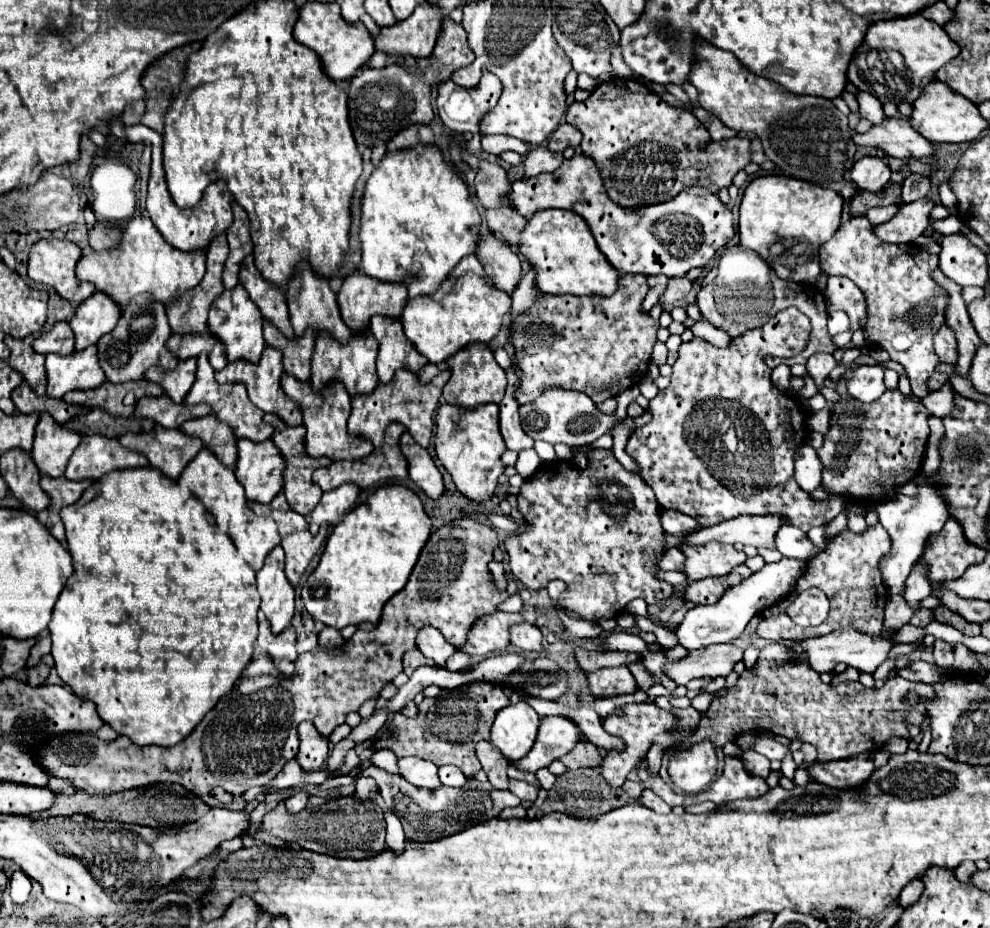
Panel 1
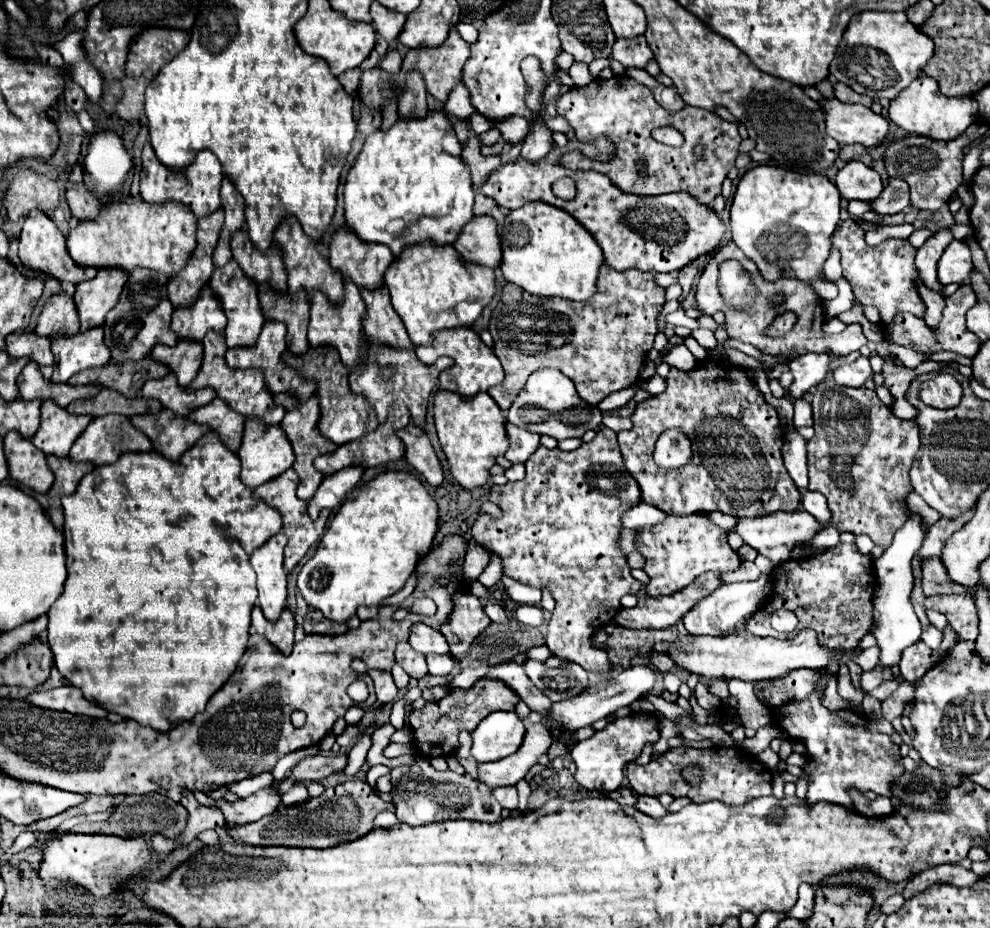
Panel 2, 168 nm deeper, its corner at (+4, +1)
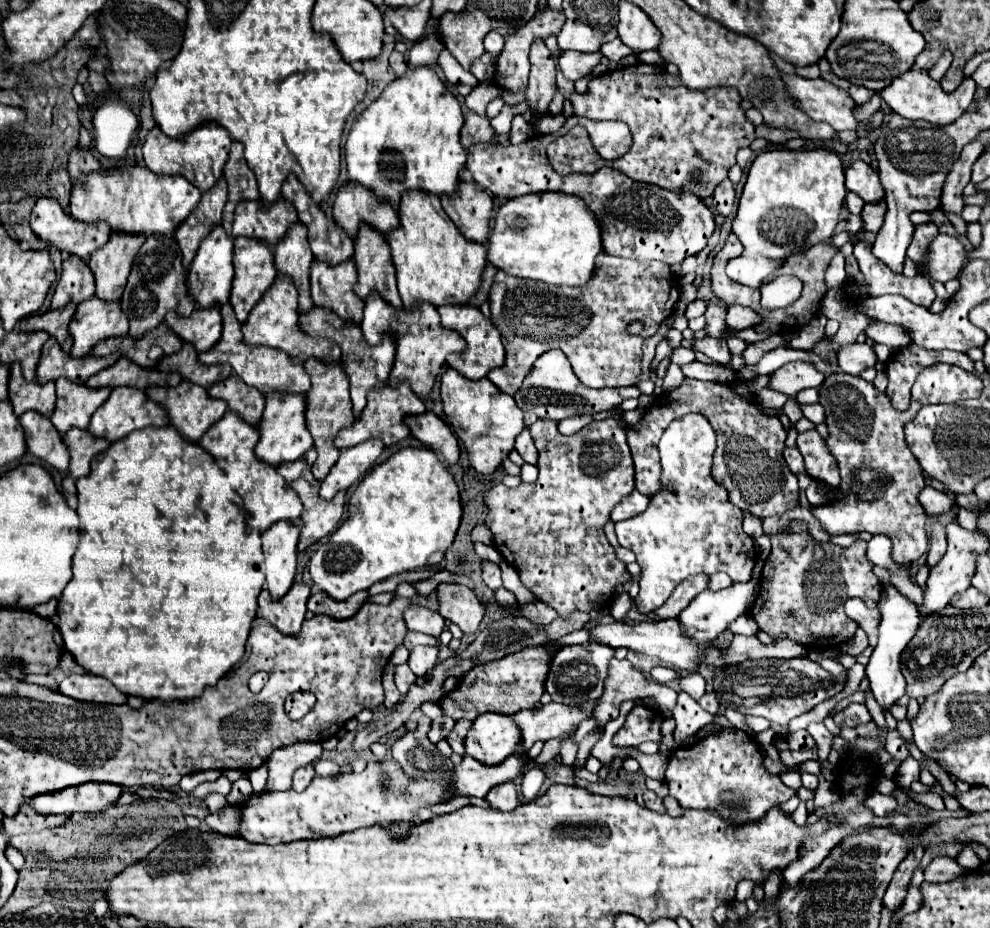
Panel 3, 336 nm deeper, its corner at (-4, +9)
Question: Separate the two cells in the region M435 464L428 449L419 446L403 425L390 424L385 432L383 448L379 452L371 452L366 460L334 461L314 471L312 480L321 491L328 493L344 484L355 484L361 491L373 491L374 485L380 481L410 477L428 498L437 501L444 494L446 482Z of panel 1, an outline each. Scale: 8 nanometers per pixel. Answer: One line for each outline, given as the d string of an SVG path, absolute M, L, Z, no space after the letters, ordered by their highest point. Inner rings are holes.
M390 424L386 429L383 448L379 452L371 452L366 460L361 461L334 461L327 467L322 467L313 472L312 480L321 491L328 493L332 489L339 488L344 484L355 484L356 488L363 491L373 491L374 485L387 479L407 479L408 463L401 452L399 440L401 435L406 432L403 425Z
M409 432L401 435L399 446L408 463L408 477L428 498L437 501L444 494L446 482L428 449L419 446Z

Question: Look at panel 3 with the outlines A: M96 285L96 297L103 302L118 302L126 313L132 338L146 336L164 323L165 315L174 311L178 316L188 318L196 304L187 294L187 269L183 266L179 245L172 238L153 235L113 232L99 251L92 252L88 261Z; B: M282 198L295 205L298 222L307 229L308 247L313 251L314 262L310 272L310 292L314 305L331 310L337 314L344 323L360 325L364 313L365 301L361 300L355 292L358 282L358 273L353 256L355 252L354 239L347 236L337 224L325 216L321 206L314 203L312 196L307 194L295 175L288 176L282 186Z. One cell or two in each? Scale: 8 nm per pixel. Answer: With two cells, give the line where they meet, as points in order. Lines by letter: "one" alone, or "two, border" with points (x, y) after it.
A: two, border (146, 236), (132, 263), (126, 284), (119, 297), (120, 300)
B: two, border (352, 259), (349, 258), (336, 265), (314, 261)

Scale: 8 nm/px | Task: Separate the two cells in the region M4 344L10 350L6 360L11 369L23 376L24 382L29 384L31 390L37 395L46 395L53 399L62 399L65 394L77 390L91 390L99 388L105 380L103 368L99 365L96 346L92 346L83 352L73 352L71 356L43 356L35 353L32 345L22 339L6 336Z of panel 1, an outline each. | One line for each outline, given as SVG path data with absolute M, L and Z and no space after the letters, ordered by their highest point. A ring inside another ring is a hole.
M6 336L4 344L10 350L9 358L6 360L11 369L23 376L24 382L29 384L31 390L37 395L45 395L47 386L46 370L44 363L46 356L35 353L32 345L22 339Z
M96 346L73 352L71 356L46 356L44 369L47 377L45 395L56 400L71 391L99 388L106 381Z

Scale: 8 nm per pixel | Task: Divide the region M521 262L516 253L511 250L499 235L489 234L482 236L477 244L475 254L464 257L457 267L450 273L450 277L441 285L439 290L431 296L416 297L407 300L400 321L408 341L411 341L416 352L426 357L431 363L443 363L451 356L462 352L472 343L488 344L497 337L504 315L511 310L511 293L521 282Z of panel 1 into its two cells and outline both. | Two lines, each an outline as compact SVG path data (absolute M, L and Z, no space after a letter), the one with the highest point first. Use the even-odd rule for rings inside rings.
M489 234L482 236L475 255L495 288L511 296L517 284L521 282L522 268L519 257L511 250L510 245L499 235Z
M477 255L464 257L450 277L431 296L407 300L400 321L416 352L431 363L443 363L472 343L488 344L497 337L504 315L511 310L509 294L496 289Z

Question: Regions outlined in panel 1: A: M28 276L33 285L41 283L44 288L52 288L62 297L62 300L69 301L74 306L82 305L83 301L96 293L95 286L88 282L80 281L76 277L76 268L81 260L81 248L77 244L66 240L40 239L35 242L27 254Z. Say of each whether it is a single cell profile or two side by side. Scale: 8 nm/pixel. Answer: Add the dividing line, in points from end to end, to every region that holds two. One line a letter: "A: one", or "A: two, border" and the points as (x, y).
A: one

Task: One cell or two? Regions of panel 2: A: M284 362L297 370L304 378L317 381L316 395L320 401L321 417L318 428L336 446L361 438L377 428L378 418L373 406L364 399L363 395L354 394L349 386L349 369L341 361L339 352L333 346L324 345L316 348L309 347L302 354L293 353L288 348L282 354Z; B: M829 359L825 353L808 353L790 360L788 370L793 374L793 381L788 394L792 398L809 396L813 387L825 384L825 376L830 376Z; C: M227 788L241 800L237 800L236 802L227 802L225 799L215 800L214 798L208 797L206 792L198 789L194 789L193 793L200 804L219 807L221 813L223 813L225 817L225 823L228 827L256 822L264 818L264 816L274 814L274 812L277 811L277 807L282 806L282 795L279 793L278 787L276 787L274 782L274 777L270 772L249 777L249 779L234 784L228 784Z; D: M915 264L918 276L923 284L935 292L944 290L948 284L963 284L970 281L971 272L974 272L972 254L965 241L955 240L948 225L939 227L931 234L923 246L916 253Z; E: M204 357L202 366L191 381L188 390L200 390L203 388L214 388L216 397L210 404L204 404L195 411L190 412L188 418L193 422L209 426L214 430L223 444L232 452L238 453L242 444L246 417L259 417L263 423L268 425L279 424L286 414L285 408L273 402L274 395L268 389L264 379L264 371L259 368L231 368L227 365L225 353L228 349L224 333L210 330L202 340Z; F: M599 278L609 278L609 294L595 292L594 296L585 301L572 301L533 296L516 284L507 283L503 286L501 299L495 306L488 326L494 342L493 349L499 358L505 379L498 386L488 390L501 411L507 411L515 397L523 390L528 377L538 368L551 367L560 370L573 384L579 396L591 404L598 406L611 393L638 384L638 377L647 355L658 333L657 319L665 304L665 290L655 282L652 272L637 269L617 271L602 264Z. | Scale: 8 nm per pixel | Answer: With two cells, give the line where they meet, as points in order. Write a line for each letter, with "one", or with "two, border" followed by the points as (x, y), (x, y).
A: one
B: one
C: two, border (274, 784), (261, 787), (256, 792), (241, 799)
D: two, border (954, 239), (942, 251), (935, 265), (935, 278), (943, 287)
E: two, border (216, 397), (220, 397), (245, 417)
F: one

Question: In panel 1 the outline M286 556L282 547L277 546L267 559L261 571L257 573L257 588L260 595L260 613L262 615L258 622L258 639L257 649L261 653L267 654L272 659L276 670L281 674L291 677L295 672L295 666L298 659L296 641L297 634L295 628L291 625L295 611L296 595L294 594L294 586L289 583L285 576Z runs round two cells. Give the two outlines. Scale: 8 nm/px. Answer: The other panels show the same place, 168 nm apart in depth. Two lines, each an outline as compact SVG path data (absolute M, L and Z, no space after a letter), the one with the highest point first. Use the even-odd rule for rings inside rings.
M277 546L257 573L257 588L260 595L260 613L267 618L274 635L292 626L296 595L294 586L285 576L286 556L282 547Z
M261 617L258 622L257 649L272 659L276 670L291 677L295 672L298 659L296 630L293 626L287 627L282 633L274 635L267 618Z

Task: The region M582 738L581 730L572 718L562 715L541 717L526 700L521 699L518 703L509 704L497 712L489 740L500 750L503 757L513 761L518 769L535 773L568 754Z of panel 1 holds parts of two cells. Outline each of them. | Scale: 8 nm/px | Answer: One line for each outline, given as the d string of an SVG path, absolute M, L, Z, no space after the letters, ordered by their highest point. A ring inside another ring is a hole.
M521 699L497 712L489 740L504 758L518 761L531 752L538 735L540 720L541 716L535 709Z
M562 715L541 717L531 752L527 753L526 757L514 761L514 765L524 772L535 773L568 754L582 738L581 730L572 718Z

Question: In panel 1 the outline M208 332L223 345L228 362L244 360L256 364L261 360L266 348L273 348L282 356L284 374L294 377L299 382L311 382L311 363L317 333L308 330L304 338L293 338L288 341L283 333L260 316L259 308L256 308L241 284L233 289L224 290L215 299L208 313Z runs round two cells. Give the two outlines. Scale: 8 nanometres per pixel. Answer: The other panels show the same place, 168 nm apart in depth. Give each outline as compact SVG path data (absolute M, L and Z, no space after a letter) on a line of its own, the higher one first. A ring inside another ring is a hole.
M238 284L233 289L224 290L211 305L208 313L208 332L223 345L228 362L244 360L256 364L266 349L263 322L265 320L260 316L259 308L251 301L243 285Z
M263 322L263 335L266 348L280 352L284 374L299 382L311 382L311 363L315 348L316 332L308 330L304 338L288 341L283 333L268 322Z

